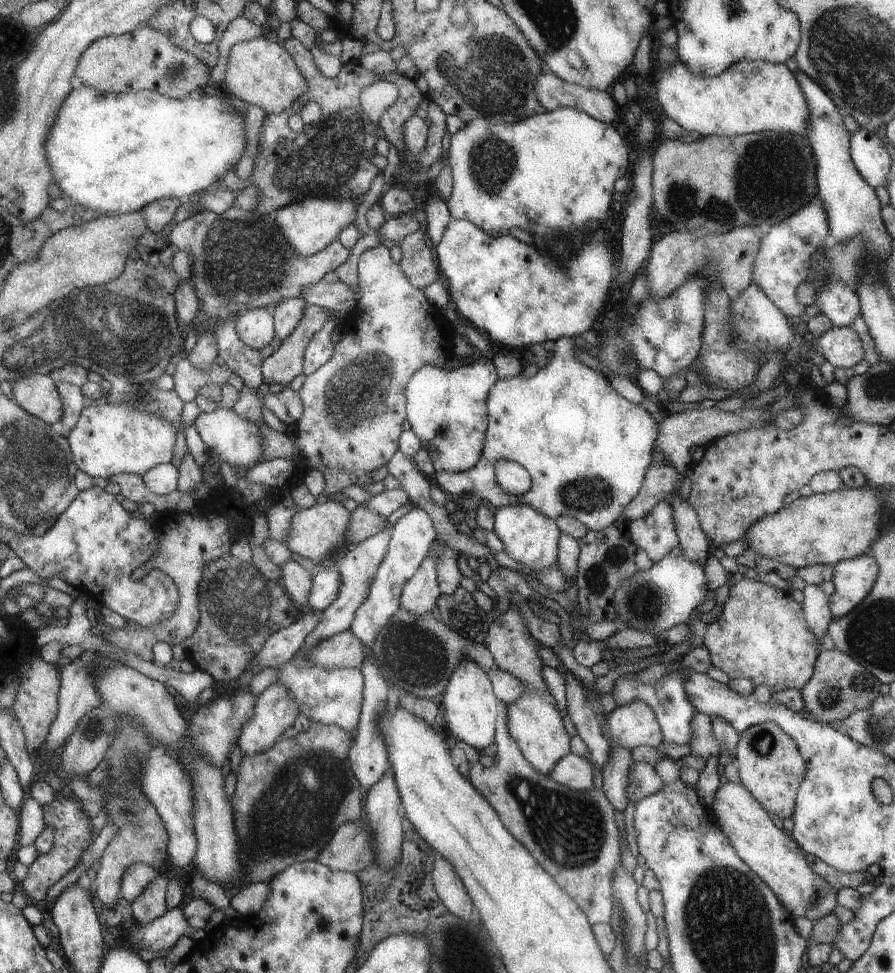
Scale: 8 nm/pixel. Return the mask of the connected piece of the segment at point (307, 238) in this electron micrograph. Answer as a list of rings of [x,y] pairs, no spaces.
[[[306,198],[293,202],[277,211],[276,221],[286,240],[294,246],[299,256],[310,256],[320,252],[335,241],[345,228],[355,222],[356,198],[336,200],[336,198]]]

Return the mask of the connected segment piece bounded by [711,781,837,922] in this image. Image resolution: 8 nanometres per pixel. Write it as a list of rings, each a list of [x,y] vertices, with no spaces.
[[[728,781],[720,786],[711,809],[722,832],[729,836],[730,844],[737,849],[738,856],[769,884],[785,908],[794,912],[795,917],[804,916],[815,922],[833,912],[837,904],[837,889],[812,871],[804,860],[804,852],[790,838],[791,834],[774,826],[768,811],[760,806],[760,802],[742,782]]]

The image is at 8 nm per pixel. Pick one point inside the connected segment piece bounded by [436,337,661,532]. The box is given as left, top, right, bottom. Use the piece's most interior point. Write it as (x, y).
(587, 450)

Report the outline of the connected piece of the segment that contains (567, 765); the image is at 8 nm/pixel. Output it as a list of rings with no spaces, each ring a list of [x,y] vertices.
[[[570,753],[562,759],[549,777],[574,790],[594,788],[594,773],[588,759]]]

